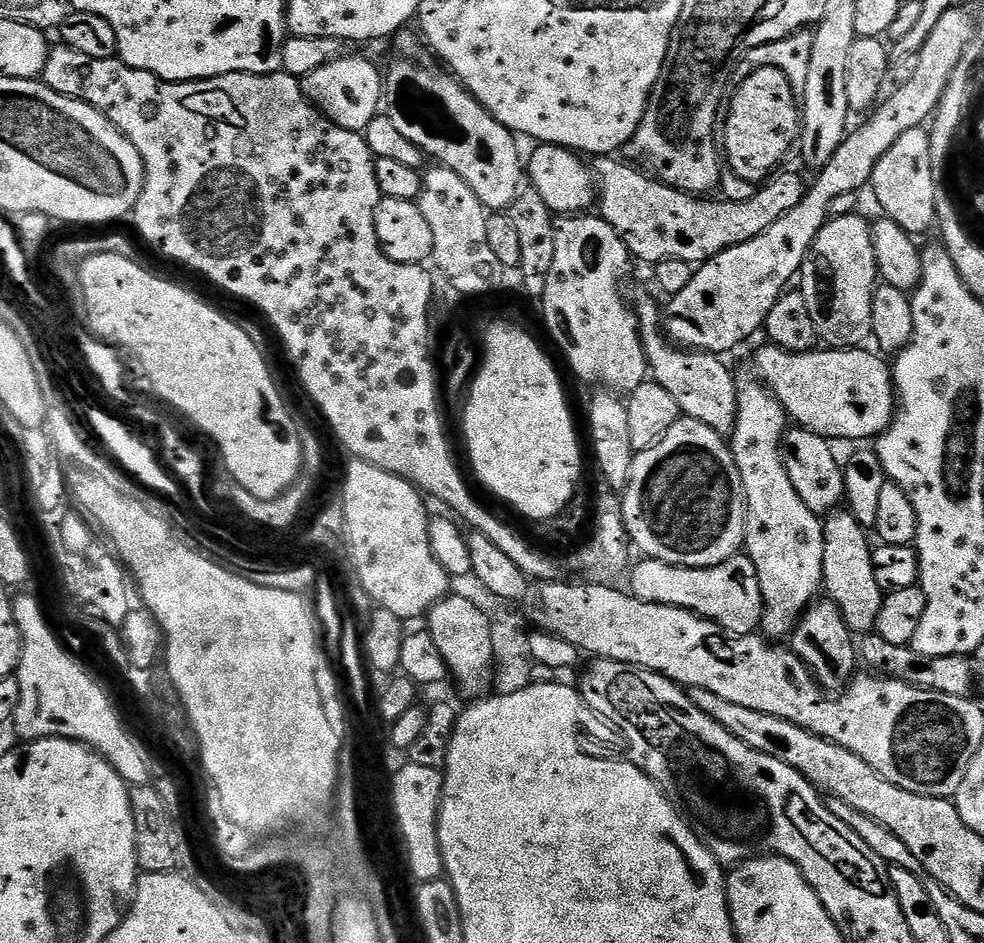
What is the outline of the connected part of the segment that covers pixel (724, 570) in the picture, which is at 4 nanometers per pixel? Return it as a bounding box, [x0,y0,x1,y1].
[630,554,764,636]

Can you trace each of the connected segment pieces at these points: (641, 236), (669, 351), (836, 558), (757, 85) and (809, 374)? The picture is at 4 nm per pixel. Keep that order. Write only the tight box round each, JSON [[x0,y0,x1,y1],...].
[[590,155,806,266],[634,296,736,437],[823,510,886,634],[722,67,802,185],[755,342,898,442]]

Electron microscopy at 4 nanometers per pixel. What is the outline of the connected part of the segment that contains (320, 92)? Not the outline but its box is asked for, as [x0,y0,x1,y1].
[300,55,386,133]

